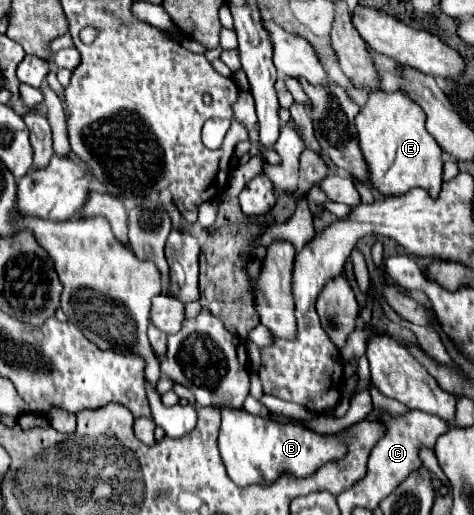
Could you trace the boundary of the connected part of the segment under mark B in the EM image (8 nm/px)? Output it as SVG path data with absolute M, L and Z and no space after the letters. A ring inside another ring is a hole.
M222 409L218 449L230 479L240 487L270 483L282 471L290 471L296 477L306 477L320 465L340 459L346 453L344 443L332 435L318 435L290 423L276 423L274 419L264 419L260 415L246 413L244 409Z

